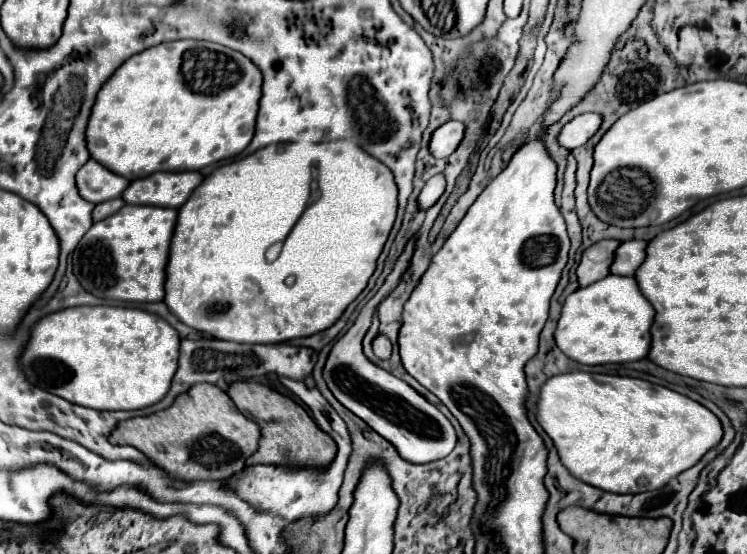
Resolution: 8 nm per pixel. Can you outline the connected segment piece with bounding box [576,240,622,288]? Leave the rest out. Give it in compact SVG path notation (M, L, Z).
M600 240L592 244L580 260L580 266L576 274L580 276L580 286L588 286L592 282L598 282L600 278L608 276L608 268L612 266L612 260L616 256L616 246L620 246L620 240Z

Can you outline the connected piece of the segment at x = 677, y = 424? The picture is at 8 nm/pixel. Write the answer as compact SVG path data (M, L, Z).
M590 372L552 376L540 390L538 422L554 440L560 460L572 476L614 494L640 494L662 488L680 472L692 468L692 464L698 464L702 456L716 448L724 436L720 420L706 406L674 390L640 378Z

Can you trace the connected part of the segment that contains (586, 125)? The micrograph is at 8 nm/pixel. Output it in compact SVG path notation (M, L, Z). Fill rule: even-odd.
M580 114L572 122L568 122L560 132L560 144L568 150L574 150L586 144L600 128L602 116L600 114Z

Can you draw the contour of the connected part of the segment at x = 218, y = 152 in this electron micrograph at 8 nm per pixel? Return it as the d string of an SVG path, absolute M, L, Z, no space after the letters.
M202 40L164 42L128 58L102 86L86 128L88 150L94 160L128 180L144 178L160 170L200 170L218 160L238 156L250 144L260 96L262 72L244 54Z

